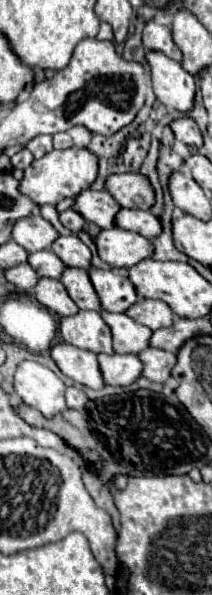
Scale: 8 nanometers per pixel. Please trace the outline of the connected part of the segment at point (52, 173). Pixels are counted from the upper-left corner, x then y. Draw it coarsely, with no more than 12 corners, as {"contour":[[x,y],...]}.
{"contour":[[90,149],[36,159],[20,191],[36,205],[78,197],[96,181]]}

